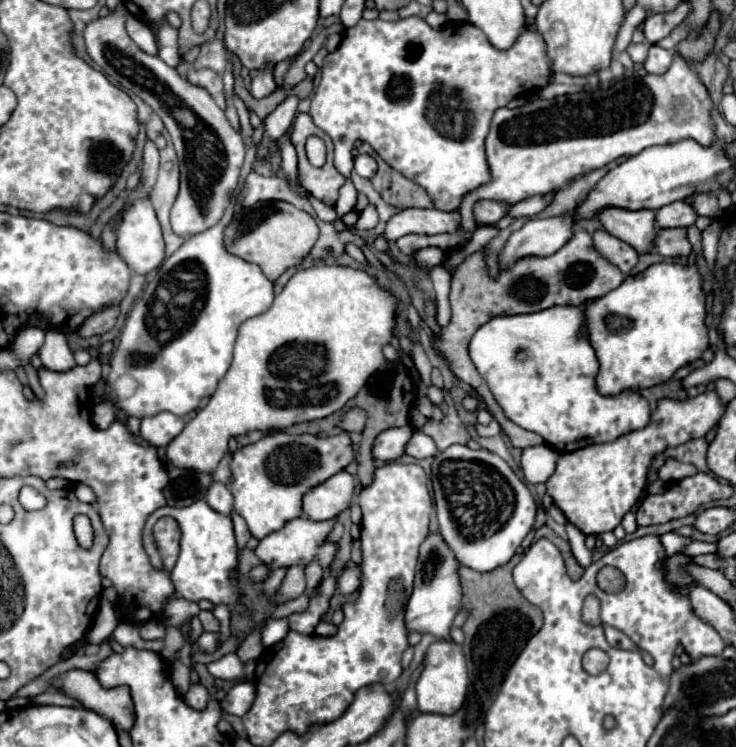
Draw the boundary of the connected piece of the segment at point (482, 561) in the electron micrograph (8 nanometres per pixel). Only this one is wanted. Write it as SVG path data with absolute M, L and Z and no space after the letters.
M451 445L437 453L433 459L433 491L439 519L439 533L447 539L447 545L455 551L461 565L475 571L491 571L507 563L521 547L527 533L535 523L535 499L525 483L513 473L513 469L495 453L487 449L469 449L467 445Z

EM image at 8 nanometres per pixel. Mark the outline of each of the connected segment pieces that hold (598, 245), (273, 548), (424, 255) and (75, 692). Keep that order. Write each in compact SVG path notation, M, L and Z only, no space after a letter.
M597 231L593 233L593 241L595 241L595 249L607 257L611 263L615 263L625 275L631 273L631 269L637 265L639 261L639 255L637 251L623 243L621 239L615 239L613 235L609 235L607 231Z
M297 517L297 519L291 519L285 523L285 527L281 527L279 531L273 531L269 533L265 539L259 541L257 549L255 549L255 555L265 563L269 565L271 569L277 569L277 567L291 567L291 565L307 565L311 559L319 559L319 563L323 567L329 567L333 555L335 555L335 545L333 543L325 543L331 527L333 527L335 521L323 521L323 523L315 523L307 517Z
M427 247L423 249L421 253L417 253L419 261L423 265L429 265L429 267L435 267L435 265L441 265L443 259L445 259L445 251L441 251L439 247Z
M67 671L65 675L53 679L53 687L61 689L65 695L83 703L85 709L93 709L105 719L113 721L115 727L129 731L133 725L133 705L127 687L103 689L91 671Z

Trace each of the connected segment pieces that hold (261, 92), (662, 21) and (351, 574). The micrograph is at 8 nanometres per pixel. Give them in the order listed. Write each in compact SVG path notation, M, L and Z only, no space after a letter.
M273 65L259 69L261 73L253 79L253 83L251 83L251 95L255 99L263 99L263 97L271 95L277 89L277 85L275 85L275 81L271 77L271 69L273 69Z
M681 1L677 5L675 11L671 13L657 13L657 15L651 15L645 19L643 23L643 31L645 31L645 41L649 45L655 45L659 43L661 39L665 39L689 13L689 3Z
M351 567L351 569L345 569L337 581L337 589L341 593L353 593L355 589L359 589L361 585L361 567Z

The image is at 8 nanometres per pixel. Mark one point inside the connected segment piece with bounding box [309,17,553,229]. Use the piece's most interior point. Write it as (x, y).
(423, 98)

